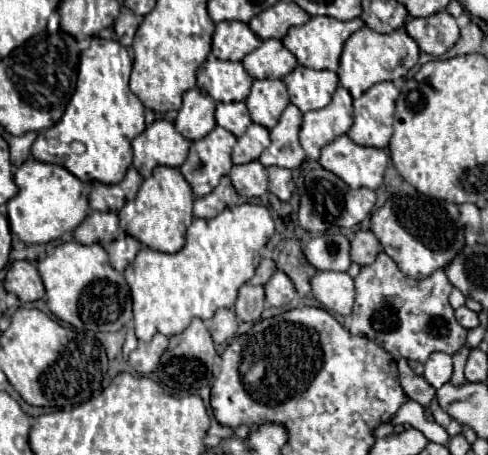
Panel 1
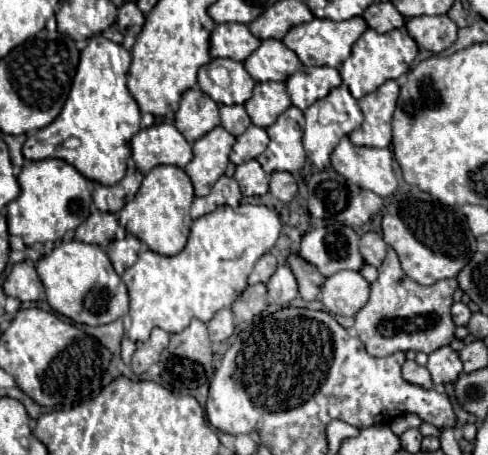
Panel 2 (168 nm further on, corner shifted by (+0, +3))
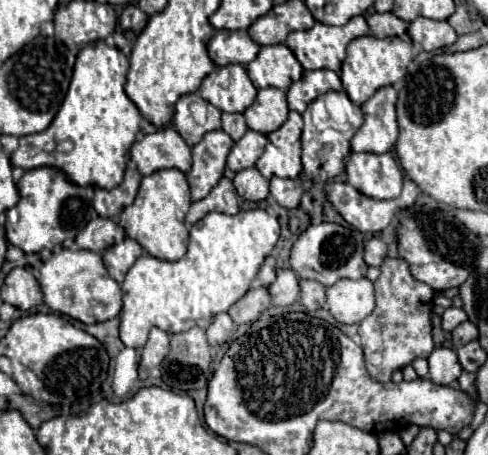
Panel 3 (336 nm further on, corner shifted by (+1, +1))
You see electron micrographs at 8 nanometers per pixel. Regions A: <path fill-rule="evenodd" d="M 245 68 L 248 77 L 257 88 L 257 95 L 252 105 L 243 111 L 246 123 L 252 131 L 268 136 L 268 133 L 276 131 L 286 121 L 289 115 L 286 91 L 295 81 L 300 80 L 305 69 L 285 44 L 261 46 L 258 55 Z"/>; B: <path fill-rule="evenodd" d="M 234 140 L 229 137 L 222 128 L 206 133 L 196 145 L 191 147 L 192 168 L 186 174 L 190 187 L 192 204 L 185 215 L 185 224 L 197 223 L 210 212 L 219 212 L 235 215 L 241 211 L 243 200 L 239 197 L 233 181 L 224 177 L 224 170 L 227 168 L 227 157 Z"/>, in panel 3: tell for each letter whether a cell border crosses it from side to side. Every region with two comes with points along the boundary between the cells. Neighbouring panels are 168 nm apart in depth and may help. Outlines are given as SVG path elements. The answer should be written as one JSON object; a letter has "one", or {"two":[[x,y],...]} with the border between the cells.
{"A":{"two":[[257,88],[276,86],[285,91]]},"B":{"two":[[223,176],[202,198],[192,202]]}}

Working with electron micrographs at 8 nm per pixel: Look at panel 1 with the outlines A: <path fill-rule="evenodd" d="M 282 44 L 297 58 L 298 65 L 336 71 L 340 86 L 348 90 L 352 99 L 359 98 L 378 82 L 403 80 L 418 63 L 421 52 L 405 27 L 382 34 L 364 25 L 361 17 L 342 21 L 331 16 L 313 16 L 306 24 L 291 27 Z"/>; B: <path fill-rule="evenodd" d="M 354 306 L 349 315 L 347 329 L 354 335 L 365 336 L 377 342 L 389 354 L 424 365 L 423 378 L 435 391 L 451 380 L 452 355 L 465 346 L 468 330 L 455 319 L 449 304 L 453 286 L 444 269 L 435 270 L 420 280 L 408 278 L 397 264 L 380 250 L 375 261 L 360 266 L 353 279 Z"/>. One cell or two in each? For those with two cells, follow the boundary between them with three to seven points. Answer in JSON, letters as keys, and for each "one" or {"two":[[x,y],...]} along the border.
{"A":{"two":[[363,24],[344,42],[336,71]]},"B":{"two":[[451,355],[434,351],[423,362],[424,364]]}}

